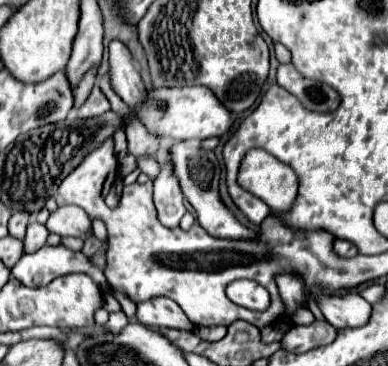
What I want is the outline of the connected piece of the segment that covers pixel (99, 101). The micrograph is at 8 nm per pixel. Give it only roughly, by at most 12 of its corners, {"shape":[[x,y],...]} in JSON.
{"shape":[[94,85],[90,97],[80,107],[80,119],[104,115],[108,99]]}

